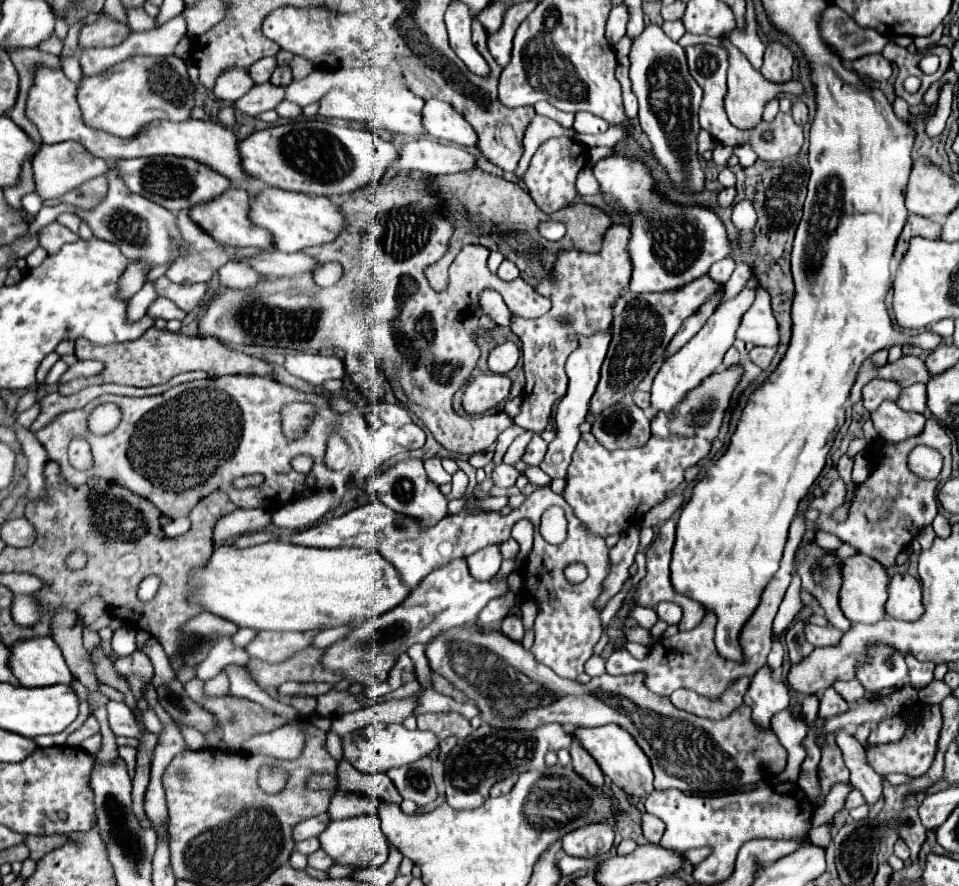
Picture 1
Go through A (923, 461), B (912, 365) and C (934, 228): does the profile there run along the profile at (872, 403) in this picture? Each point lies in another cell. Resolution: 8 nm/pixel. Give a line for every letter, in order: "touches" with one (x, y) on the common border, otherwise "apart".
A: apart
B: touches (886, 379)
C: apart

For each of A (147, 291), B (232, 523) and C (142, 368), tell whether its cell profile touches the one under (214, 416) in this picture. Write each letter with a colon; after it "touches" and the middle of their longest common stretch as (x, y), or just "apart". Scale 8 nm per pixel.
A: apart
B: touches (255, 508)
C: touches (242, 373)

